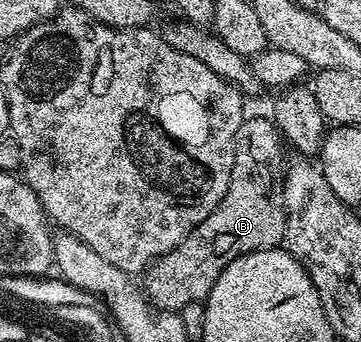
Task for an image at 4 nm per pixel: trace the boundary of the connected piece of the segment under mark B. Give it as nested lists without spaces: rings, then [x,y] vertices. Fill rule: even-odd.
[[[245,118],[236,134],[232,176],[222,201],[174,250],[143,272],[142,290],[157,311],[179,313],[186,305],[204,303],[210,289],[214,289],[214,281],[218,281],[230,261],[246,253],[269,251],[284,243],[286,154],[283,150],[282,136],[271,118]]]

